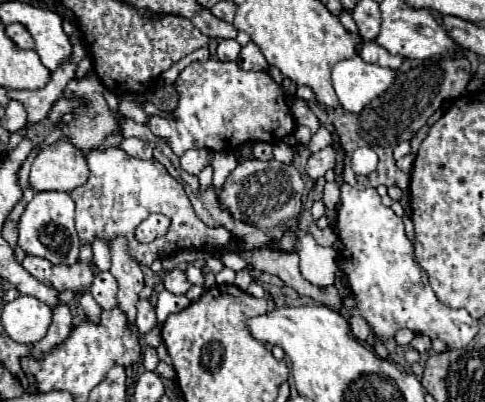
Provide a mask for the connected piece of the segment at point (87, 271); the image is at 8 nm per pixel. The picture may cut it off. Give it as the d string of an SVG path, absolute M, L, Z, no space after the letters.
M26 256L24 262L22 262L24 270L28 270L38 282L44 282L44 284L50 284L52 288L56 288L58 292L64 292L64 290L74 290L78 292L80 296L80 304L86 312L86 316L90 320L98 320L102 308L98 306L98 302L92 298L90 294L90 286L94 282L94 268L92 264L86 264L86 262L76 262L72 266L66 266L66 264L60 264L60 266L54 266L52 262L48 260L42 260L42 258L36 258L36 256Z

